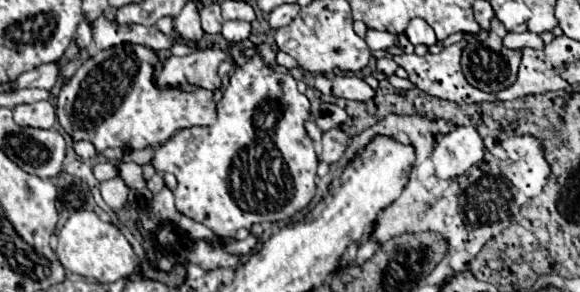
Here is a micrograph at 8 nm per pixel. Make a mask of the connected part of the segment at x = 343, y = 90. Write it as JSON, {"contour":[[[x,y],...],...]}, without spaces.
{"contour":[[[337,74],[333,76],[333,88],[331,94],[337,98],[347,98],[347,100],[359,100],[359,102],[367,102],[375,96],[375,90],[371,86],[367,86],[361,78],[357,76],[347,76],[347,74]]]}

